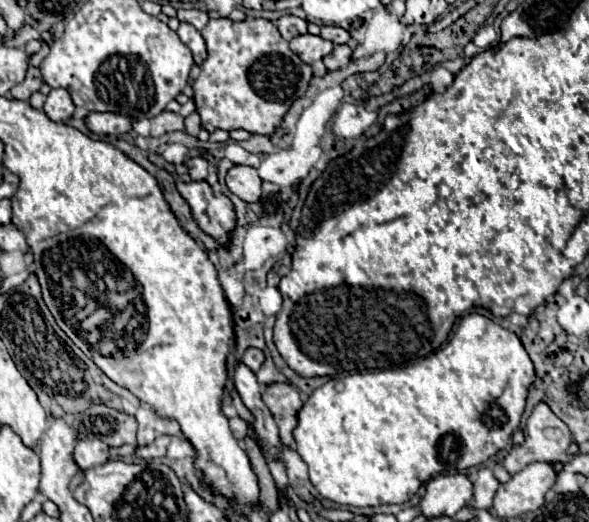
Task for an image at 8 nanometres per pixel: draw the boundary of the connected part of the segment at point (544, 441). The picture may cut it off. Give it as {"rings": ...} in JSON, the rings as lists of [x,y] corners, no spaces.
{"rings":[[[540,403],[534,413],[530,415],[526,427],[524,427],[524,443],[522,445],[514,445],[512,451],[506,455],[504,459],[504,469],[510,475],[520,473],[526,465],[536,463],[536,461],[548,461],[548,463],[562,463],[568,461],[568,447],[572,443],[572,435],[568,431],[568,427],[550,411],[550,407],[546,403]]]}

